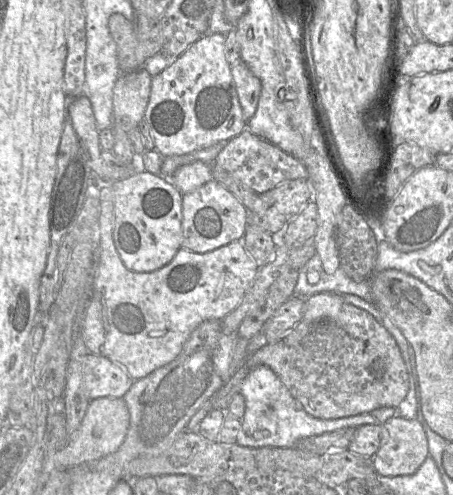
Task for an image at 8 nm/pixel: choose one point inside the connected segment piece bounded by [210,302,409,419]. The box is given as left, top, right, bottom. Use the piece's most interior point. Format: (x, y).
(348, 364)

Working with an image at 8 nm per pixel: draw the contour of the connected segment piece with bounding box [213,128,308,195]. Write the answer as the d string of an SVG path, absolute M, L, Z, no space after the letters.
M247 128L227 141L213 164L227 171L259 195L274 189L285 181L308 179L307 169L301 161L268 140L253 134Z

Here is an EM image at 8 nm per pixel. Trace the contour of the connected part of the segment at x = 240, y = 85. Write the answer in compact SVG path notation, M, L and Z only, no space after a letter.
M243 61L231 65L231 75L243 117L245 121L248 121L256 111L261 92L261 82Z

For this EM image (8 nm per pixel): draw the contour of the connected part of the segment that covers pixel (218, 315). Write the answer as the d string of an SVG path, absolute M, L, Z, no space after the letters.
M103 186L100 189L99 200L97 267L91 301L83 321L82 338L90 353L106 357L118 364L135 381L175 360L190 334L202 322L222 320L235 310L252 285L259 267L245 249L243 242L233 241L202 254L181 247L172 261L159 270L130 271L123 264L114 244L114 192L111 186Z

